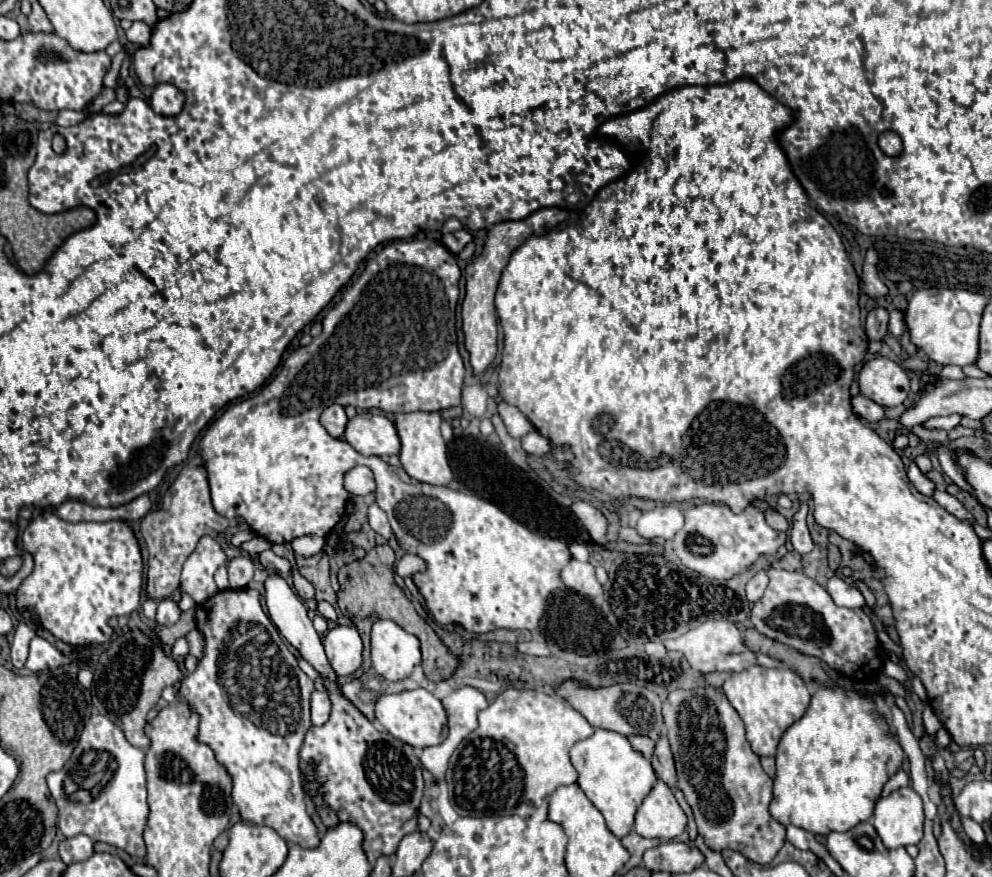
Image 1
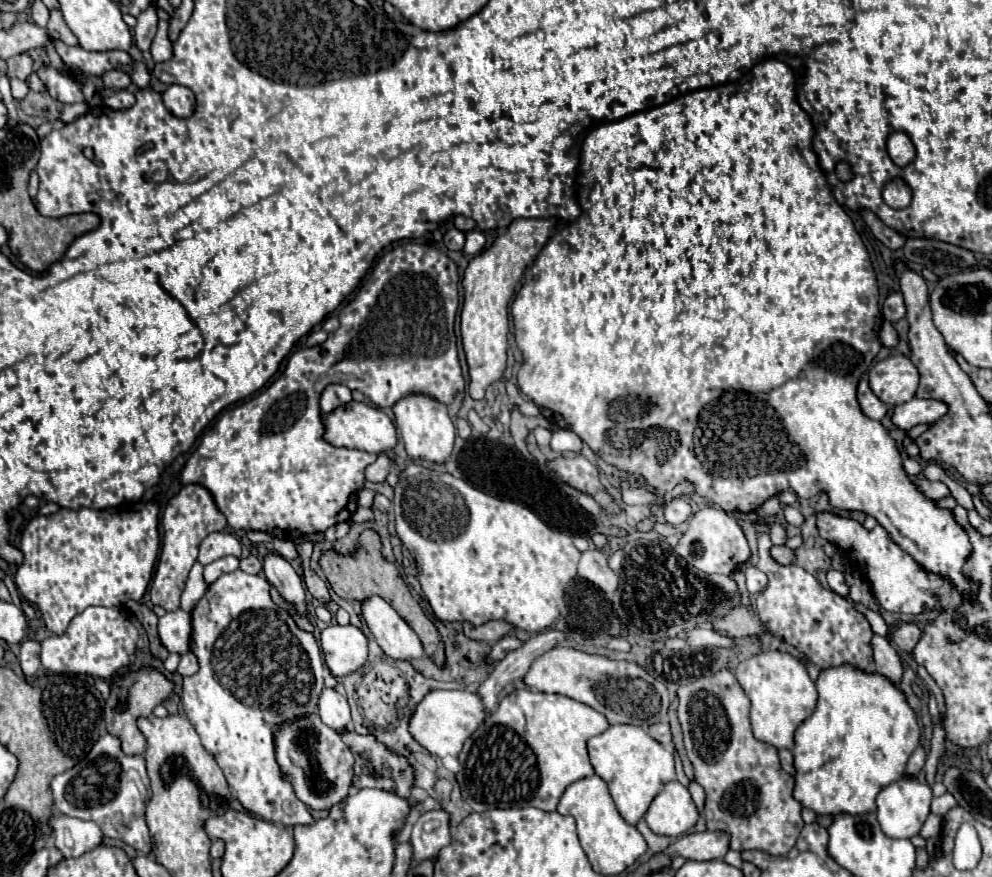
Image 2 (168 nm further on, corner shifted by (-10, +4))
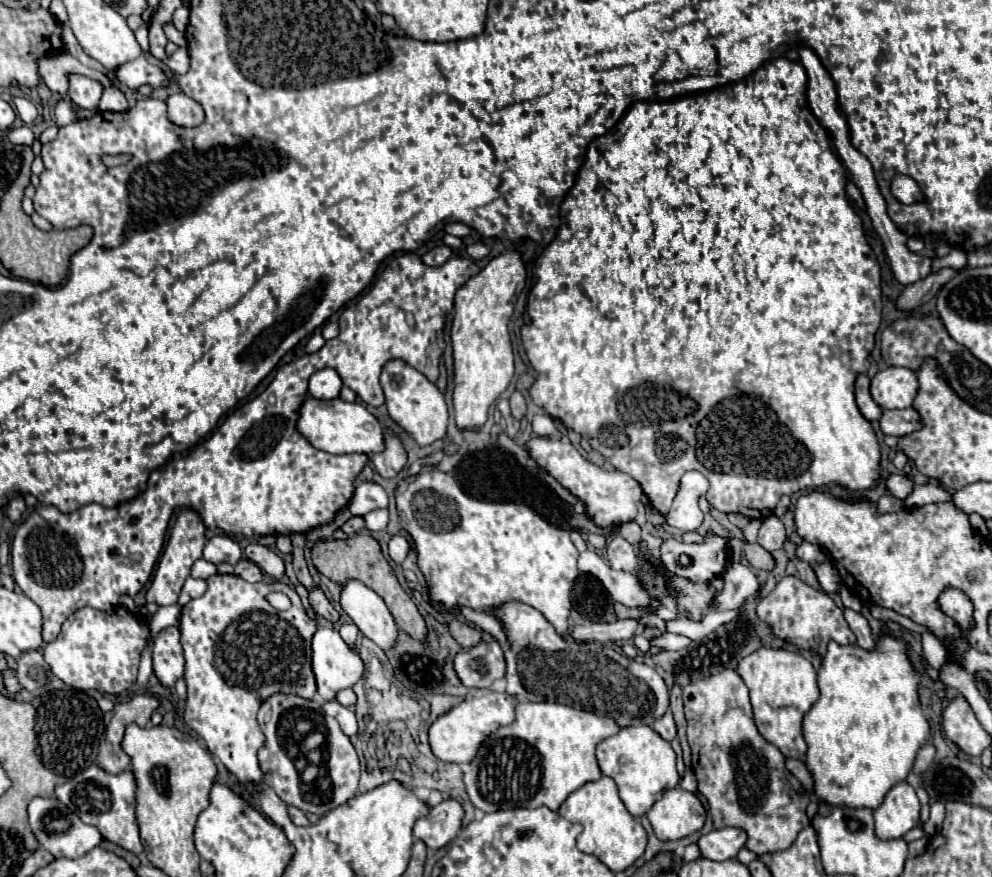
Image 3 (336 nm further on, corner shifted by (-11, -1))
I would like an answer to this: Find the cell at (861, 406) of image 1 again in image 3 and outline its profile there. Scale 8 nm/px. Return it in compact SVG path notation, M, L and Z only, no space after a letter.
M860 375L856 379L856 389L854 389L854 395L856 395L856 403L858 403L858 409L860 413L868 419L868 421L878 421L880 415L882 415L882 409L874 403L874 399L870 397L870 379L868 375Z

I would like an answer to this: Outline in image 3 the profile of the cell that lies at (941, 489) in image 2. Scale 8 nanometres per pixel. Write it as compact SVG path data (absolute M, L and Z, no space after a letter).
M894 473L894 475L888 475L888 479L886 479L886 489L894 495L894 497L898 497L898 499L904 499L910 491L912 491L912 481L908 479L908 477L904 477L902 473Z

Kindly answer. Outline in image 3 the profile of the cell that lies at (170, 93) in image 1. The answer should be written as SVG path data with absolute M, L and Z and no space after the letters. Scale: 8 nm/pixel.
M172 93L166 103L168 103L168 119L174 125L198 127L204 121L202 105L184 93Z

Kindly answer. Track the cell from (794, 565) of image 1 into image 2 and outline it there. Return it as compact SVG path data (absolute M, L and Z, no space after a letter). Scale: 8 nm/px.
M773 546L771 548L771 556L779 562L779 564L793 564L795 562L795 550L787 548L787 546Z

